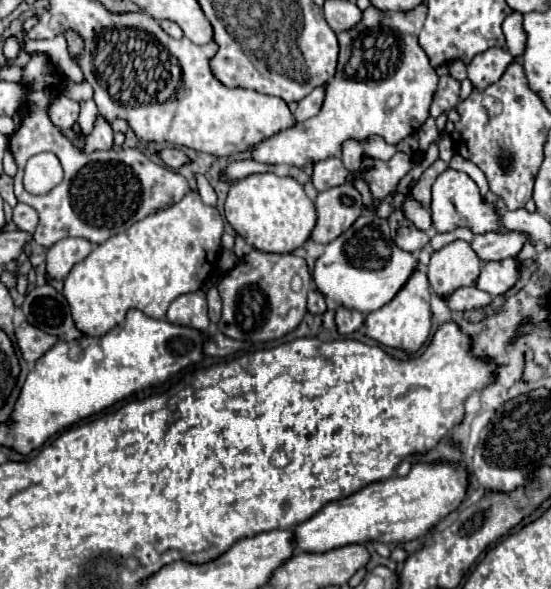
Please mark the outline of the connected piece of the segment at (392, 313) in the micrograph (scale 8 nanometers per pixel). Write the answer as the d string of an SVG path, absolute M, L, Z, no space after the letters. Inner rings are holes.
M417 269L411 279L407 281L407 285L395 295L395 299L391 303L387 303L385 307L367 313L365 317L365 331L371 339L375 339L377 343L385 345L385 347L393 347L393 349L403 349L405 353L415 353L421 349L421 345L427 341L429 331L431 331L431 289L429 289L429 281L425 271Z

